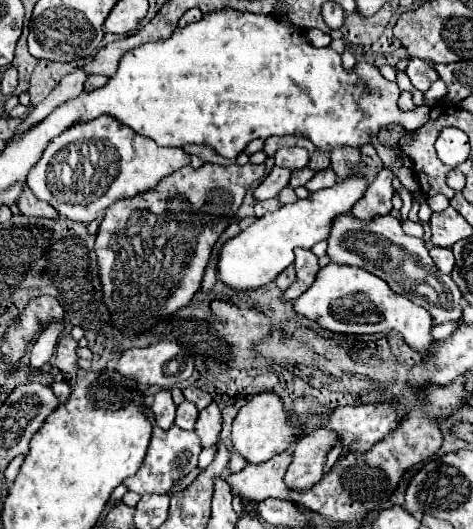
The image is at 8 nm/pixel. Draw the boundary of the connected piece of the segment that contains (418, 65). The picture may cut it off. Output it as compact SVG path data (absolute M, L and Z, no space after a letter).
M411 59L405 73L409 75L413 87L423 91L423 93L431 87L431 83L435 83L439 79L435 67L429 61L423 61L423 59Z

